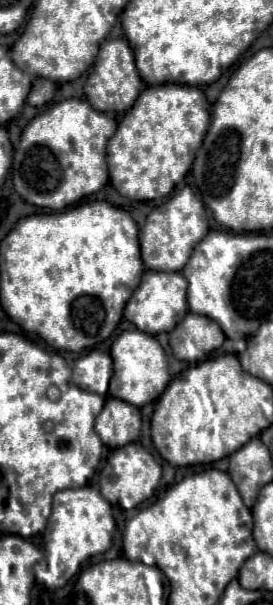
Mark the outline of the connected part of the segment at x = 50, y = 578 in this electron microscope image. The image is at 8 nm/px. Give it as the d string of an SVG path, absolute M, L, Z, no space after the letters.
M97 487L65 489L55 493L53 511L43 533L43 553L47 568L34 568L35 579L48 589L63 587L73 575L77 575L81 563L93 555L105 553L111 547L115 521L109 501Z

